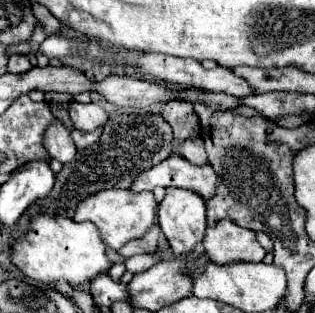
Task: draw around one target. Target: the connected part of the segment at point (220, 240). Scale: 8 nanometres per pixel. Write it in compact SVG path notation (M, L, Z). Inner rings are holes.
M224 219L206 229L202 241L212 263L230 265L230 263L260 263L266 255L266 249L256 241L254 231L238 227L236 223Z

